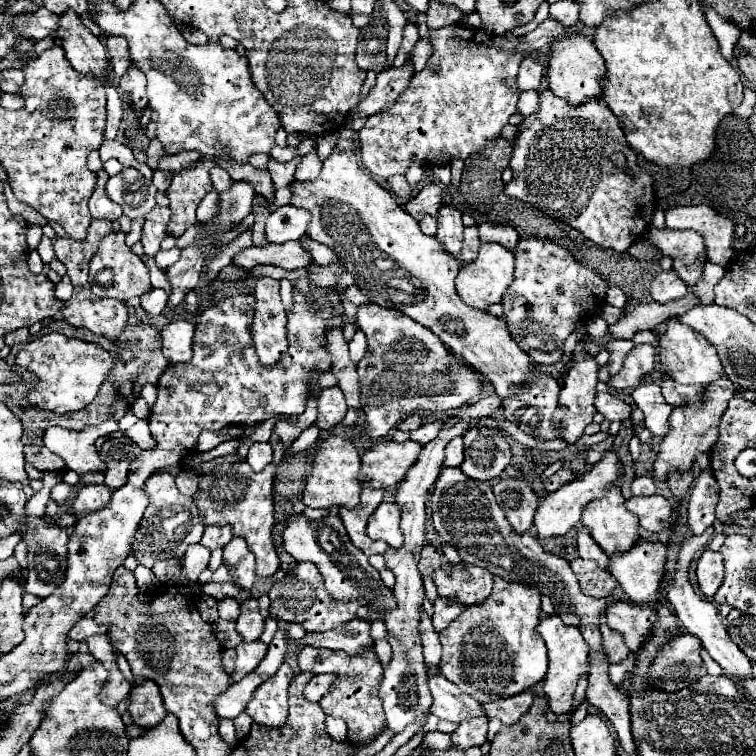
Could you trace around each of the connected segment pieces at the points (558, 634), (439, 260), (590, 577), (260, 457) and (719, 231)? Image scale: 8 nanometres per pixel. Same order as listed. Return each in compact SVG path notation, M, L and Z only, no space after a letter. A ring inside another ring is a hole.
M559 615L545 617L537 625L537 633L543 637L543 641L549 649L549 669L547 669L547 675L543 679L543 693L545 693L547 703L555 715L569 713L573 709L573 693L575 693L577 681L579 681L579 677L587 675L587 671L589 671L587 643L583 641L579 629L565 625Z
M333 151L323 161L323 169L317 179L293 181L289 189L291 189L293 207L301 207L311 213L307 233L335 251L335 255L341 259L345 269L355 277L355 283L363 295L367 295L373 303L381 307L403 311L413 321L431 329L455 355L463 357L473 369L477 369L487 381L491 381L495 391L501 397L505 397L503 399L505 419L513 421L525 433L537 435L541 439L559 437L559 429L551 421L553 411L557 409L557 397L561 391L557 379L547 375L535 377L529 355L521 351L519 345L509 337L505 319L493 317L487 311L473 309L467 303L463 303L453 283L461 267L461 261L455 257L449 257L449 253L441 249L441 243L435 237L421 233L419 223L395 201L395 197L371 179L371 175L363 169L355 151ZM529 379L535 379L535 383L527 385L525 381Z
M575 559L571 561L571 569L579 579L581 591L589 597L597 597L597 599L605 599L613 593L613 589L617 587L617 579L601 569L595 561L585 561L585 559Z
M253 443L249 447L246 462L254 472L259 472L273 461L273 449L269 443Z
M689 205L689 207L675 207L667 211L667 227L669 229L693 229L697 233L703 235L705 245L707 245L707 255L709 261L721 267L731 265L731 261L735 259L735 251L731 247L733 243L733 229L735 229L735 221L731 221L725 215L719 215L715 209L711 209L709 205Z

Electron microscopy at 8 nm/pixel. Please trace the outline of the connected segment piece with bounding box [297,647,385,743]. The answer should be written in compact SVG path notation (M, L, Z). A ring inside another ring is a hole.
M303 647L299 653L299 669L309 671L313 675L321 673L333 673L337 681L321 697L319 705L321 709L331 715L331 717L341 717L347 725L347 739L351 743L359 743L363 739L369 739L375 735L385 721L383 709L381 709L381 699L377 695L379 691L379 679L383 673L383 667L379 663L379 657L373 647L367 647L361 655L349 655L345 651L331 651L331 649L317 649L317 647Z

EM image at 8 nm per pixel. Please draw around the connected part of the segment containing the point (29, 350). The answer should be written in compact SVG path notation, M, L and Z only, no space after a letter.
M47 333L27 343L17 353L15 363L37 377L37 385L27 391L27 403L35 409L63 415L81 411L95 399L101 383L107 379L109 369L115 365L115 359L99 345L69 339L61 333Z

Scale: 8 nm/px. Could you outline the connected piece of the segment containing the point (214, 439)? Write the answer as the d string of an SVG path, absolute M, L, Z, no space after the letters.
M203 431L199 437L199 443L197 443L197 451L209 451L223 441L231 441L231 435L223 435L217 431Z

